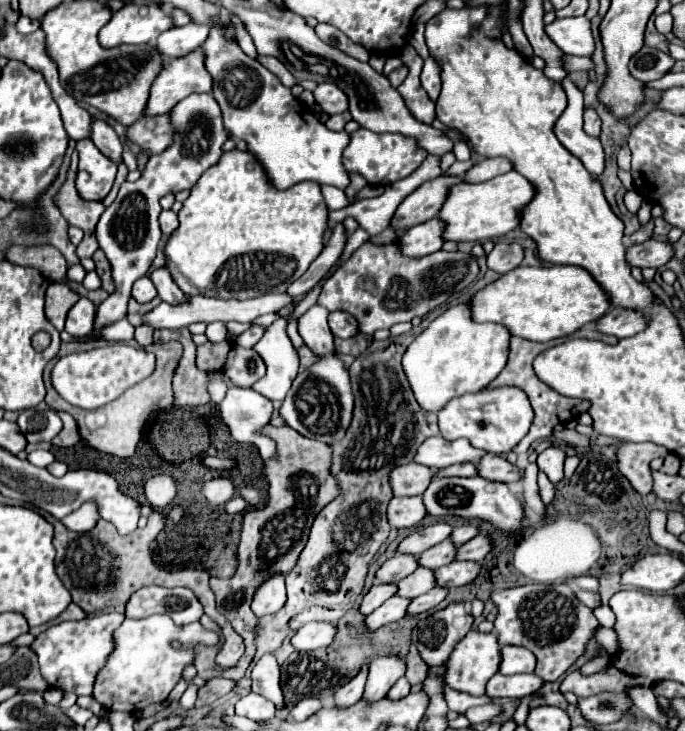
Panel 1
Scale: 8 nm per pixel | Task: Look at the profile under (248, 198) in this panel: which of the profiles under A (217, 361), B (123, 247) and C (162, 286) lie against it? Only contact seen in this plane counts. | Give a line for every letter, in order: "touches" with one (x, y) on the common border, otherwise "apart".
A: apart
B: touches (207, 169)
C: touches (175, 282)

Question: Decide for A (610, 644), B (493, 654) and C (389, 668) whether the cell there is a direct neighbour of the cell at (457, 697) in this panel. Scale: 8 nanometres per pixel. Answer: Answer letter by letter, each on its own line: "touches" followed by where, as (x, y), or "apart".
A: apart
B: touches (464, 691)
C: apart

